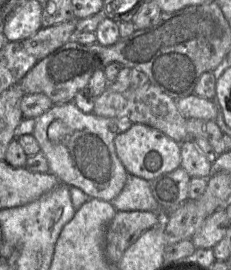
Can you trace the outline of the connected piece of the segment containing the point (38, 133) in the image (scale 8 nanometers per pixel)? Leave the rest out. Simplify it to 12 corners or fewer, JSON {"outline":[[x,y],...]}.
{"outline":[[72,101],[37,117],[33,136],[61,183],[111,202],[128,177],[114,139],[125,117]]}

